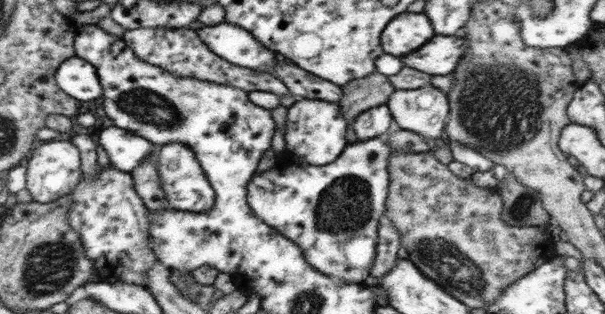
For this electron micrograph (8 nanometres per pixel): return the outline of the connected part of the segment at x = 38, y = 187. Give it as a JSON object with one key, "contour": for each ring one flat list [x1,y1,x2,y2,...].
{"contour":[[69,137,38,144,30,153,26,164,26,188,34,202,50,203,69,195,82,180,81,156]]}

